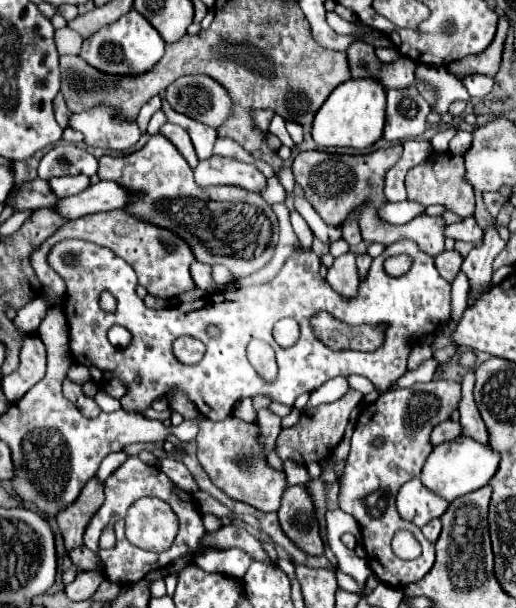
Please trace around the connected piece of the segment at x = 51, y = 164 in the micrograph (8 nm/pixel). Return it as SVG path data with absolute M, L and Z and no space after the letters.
M55 146L39 162L39 178L49 180L51 176L77 176L81 172L97 172L97 158L75 146Z

